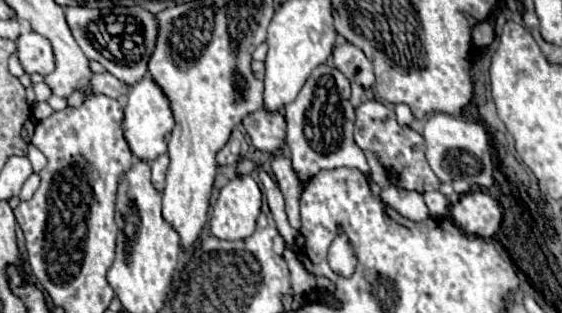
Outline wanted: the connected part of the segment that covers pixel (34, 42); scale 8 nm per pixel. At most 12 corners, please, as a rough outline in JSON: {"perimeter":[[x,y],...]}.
{"perimeter":[[30,23],[18,37],[18,57],[26,73],[54,71],[48,39]]}

